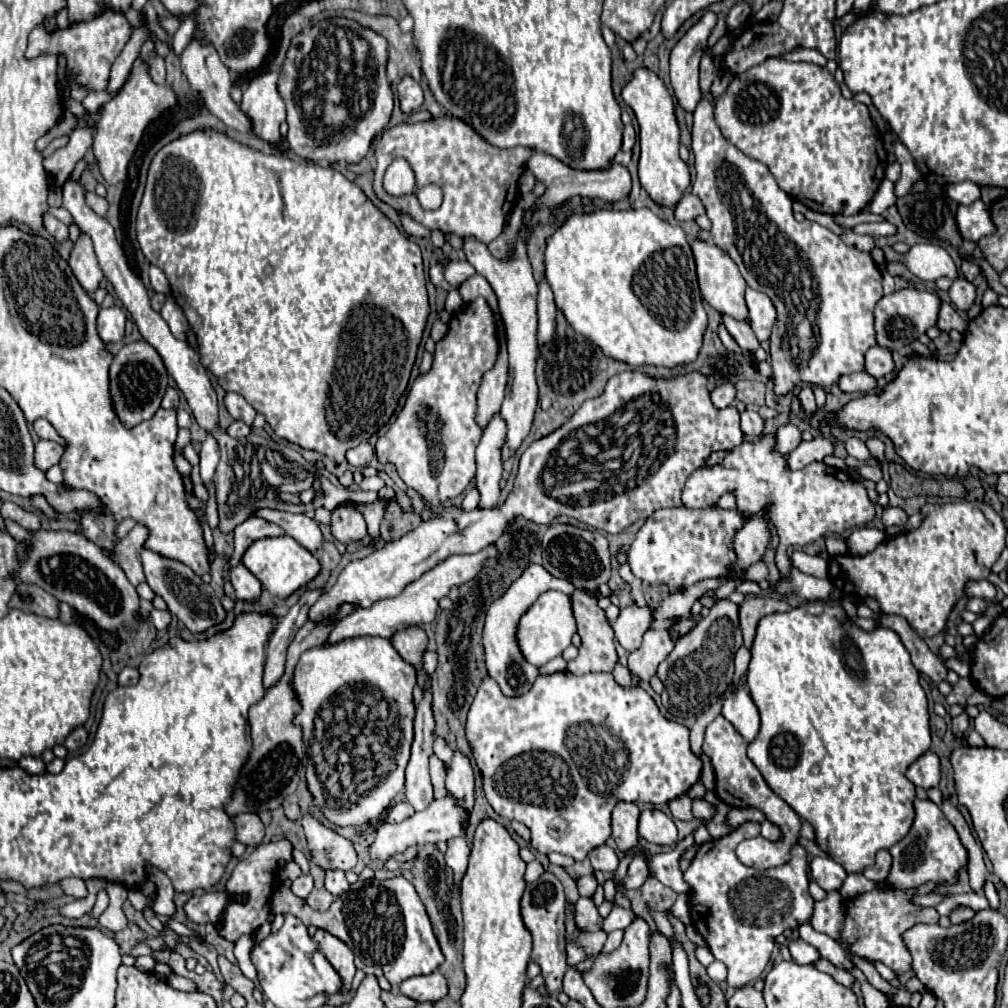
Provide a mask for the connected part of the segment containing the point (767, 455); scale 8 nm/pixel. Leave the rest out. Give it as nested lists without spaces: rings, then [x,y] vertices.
[[[764,434],[758,440],[746,440],[736,446],[722,464],[712,470],[698,468],[686,482],[682,502],[686,508],[706,508],[722,494],[732,492],[740,514],[758,514],[768,506],[764,520],[776,526],[780,548],[806,546],[822,536],[842,534],[844,530],[866,526],[874,520],[876,510],[866,488],[854,482],[844,470],[812,462],[802,470],[788,468],[788,456],[776,452],[776,434]]]

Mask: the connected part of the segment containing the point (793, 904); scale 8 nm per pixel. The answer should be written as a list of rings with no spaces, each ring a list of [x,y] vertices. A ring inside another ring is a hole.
[[[744,822],[728,836],[702,844],[684,870],[684,880],[690,886],[690,914],[692,924],[704,938],[712,956],[726,964],[728,986],[742,988],[760,978],[770,952],[774,936],[786,928],[796,928],[812,916],[814,900],[808,894],[808,860],[800,844],[790,848],[790,860],[770,870],[754,870],[742,866],[734,854],[736,846],[760,832],[758,822]]]

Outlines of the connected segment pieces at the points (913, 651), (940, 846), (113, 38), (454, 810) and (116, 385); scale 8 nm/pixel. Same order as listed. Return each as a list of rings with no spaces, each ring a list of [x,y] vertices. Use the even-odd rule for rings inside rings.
[[[882,614],[880,622],[882,622],[882,626],[894,630],[894,632],[900,636],[902,644],[906,646],[906,650],[908,650],[910,656],[912,656],[912,664],[914,664],[920,672],[924,672],[926,676],[930,676],[932,682],[936,682],[936,684],[942,682],[942,680],[946,680],[946,668],[944,668],[940,656],[934,654],[934,652],[922,642],[922,638],[916,636],[916,632],[912,632],[910,624],[908,624],[904,618]]]
[[[914,800],[916,818],[910,832],[890,848],[892,854],[892,872],[888,874],[888,884],[894,888],[916,888],[924,882],[954,882],[958,870],[966,866],[966,848],[960,844],[960,838],[954,826],[946,820],[942,810],[932,800]]]
[[[104,10],[98,18],[84,22],[84,24],[72,24],[68,30],[56,30],[56,32],[46,32],[44,26],[34,28],[30,34],[30,44],[26,50],[28,58],[34,58],[38,54],[56,54],[56,56],[66,56],[68,68],[76,74],[78,84],[88,86],[90,90],[104,90],[108,84],[110,76],[110,66],[116,60],[116,56],[122,52],[124,44],[130,40],[132,28],[124,14],[114,12],[114,10]]]
[[[446,796],[444,800],[434,800],[424,812],[416,812],[414,816],[410,816],[408,820],[404,820],[400,824],[384,824],[378,830],[374,842],[368,846],[368,856],[372,860],[386,862],[388,858],[396,856],[396,854],[402,854],[410,846],[428,844],[428,842],[436,844],[436,842],[446,842],[452,836],[464,836],[464,832],[468,828],[468,818],[470,818],[470,812],[466,808],[458,806],[456,798]]]
[[[144,340],[124,344],[120,352],[114,356],[110,366],[110,392],[114,400],[116,414],[124,422],[124,426],[132,428],[144,420],[150,420],[154,412],[160,408],[160,400],[168,386],[168,374],[160,354]]]

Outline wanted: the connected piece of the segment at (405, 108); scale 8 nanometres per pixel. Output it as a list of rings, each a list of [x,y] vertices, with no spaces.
[[[410,76],[402,78],[398,84],[398,100],[400,100],[400,110],[404,114],[414,114],[416,110],[420,110],[424,104],[420,84],[414,82]]]

